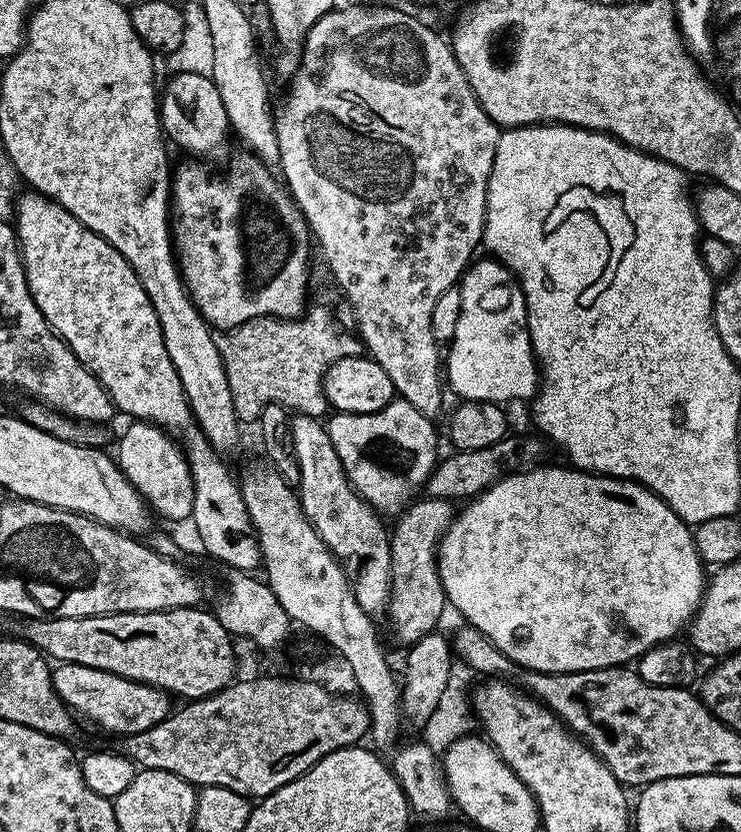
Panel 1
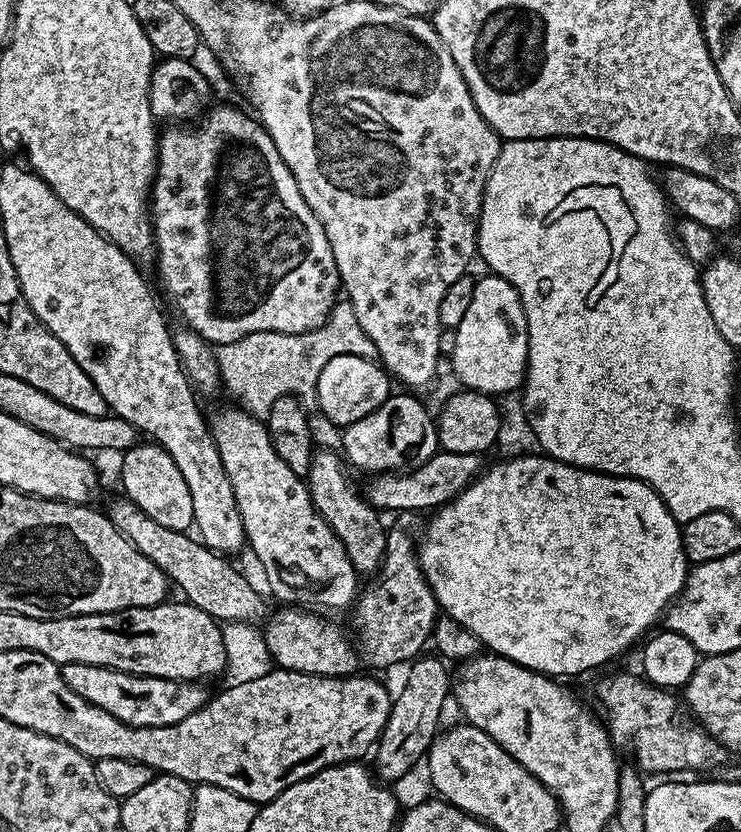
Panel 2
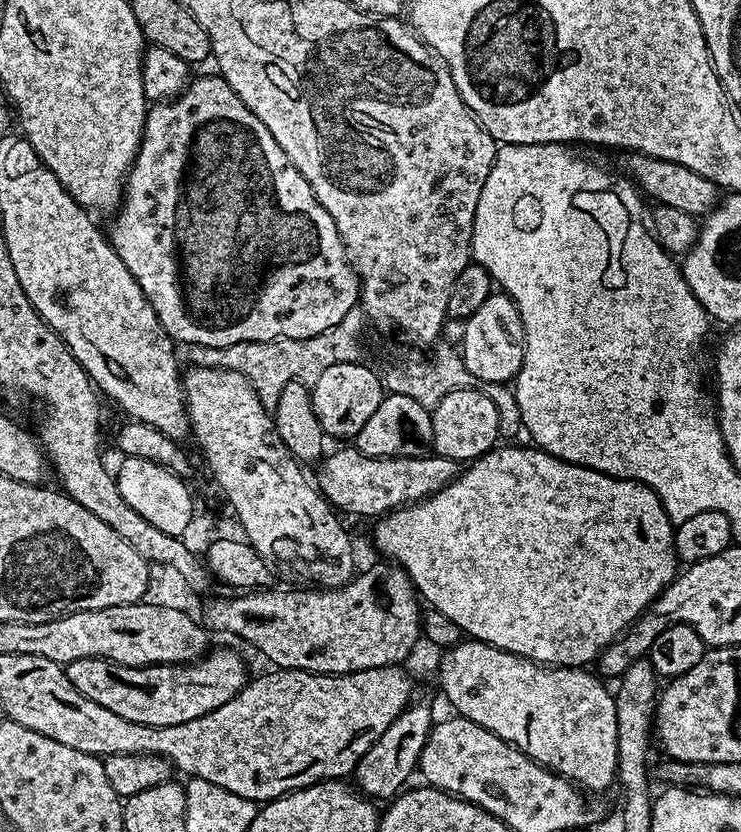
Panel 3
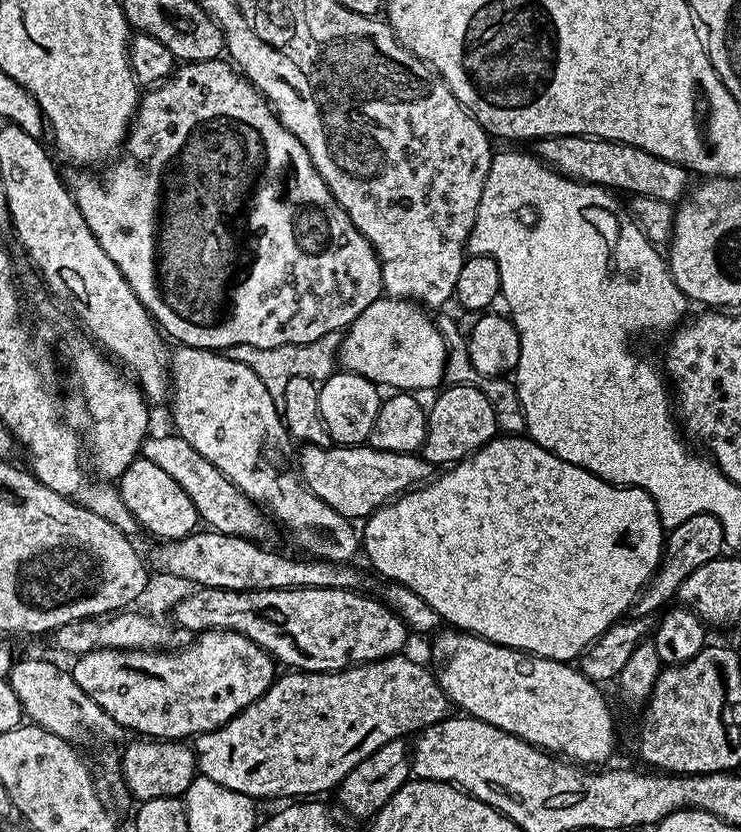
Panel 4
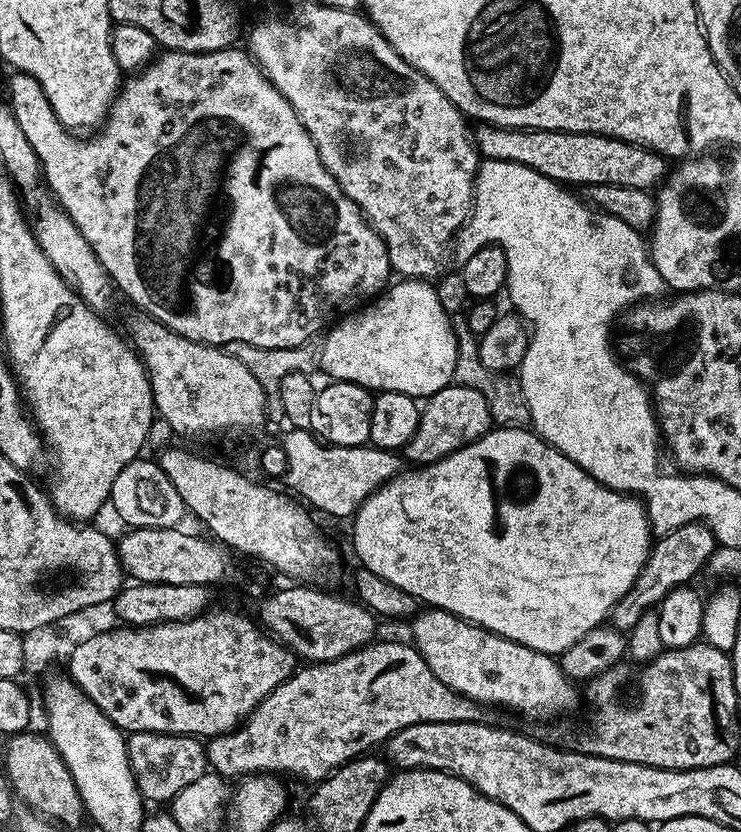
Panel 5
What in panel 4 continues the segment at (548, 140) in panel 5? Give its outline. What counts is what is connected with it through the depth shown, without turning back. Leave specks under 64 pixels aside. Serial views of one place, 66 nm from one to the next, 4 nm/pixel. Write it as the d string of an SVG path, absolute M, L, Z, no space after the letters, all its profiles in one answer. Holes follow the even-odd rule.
M546 136L535 141L534 152L549 168L570 180L597 184L620 194L662 198L662 202L675 205L690 191L689 169L675 160L658 158L656 152L642 150L639 144L623 144L599 136Z

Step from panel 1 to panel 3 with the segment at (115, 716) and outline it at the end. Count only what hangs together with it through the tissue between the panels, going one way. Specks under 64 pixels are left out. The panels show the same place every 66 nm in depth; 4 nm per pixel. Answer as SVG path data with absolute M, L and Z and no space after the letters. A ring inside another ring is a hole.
M227 646L209 651L190 664L148 664L145 668L131 668L112 660L82 658L70 662L66 671L70 682L86 698L114 710L118 718L130 718L130 722L142 722L146 726L178 726L182 722L194 722L202 714L226 706L250 679L244 669L239 651Z

